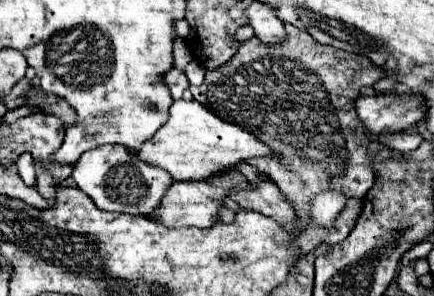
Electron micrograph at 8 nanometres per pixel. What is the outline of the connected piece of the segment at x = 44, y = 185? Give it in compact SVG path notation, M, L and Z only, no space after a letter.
M36 164L36 180L38 180L38 186L36 188L38 188L40 196L46 198L46 200L52 200L56 196L56 186L52 184L54 182L52 176L46 174L46 170L40 164Z

